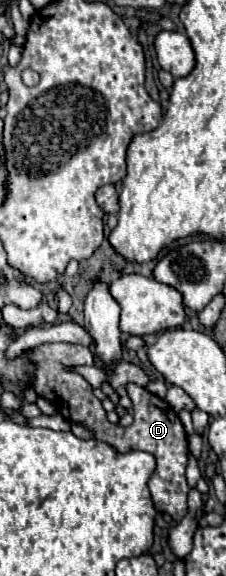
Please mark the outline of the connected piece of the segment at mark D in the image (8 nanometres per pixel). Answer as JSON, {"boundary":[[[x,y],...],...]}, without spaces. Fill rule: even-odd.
{"boundary":[[[42,344],[36,348],[30,348],[22,354],[32,364],[32,376],[30,386],[36,390],[38,396],[52,402],[52,406],[60,412],[60,416],[72,424],[82,424],[86,430],[94,434],[96,440],[112,444],[118,452],[130,452],[130,450],[144,450],[154,454],[156,458],[156,472],[148,482],[154,506],[158,512],[170,514],[174,520],[182,520],[186,516],[186,496],[188,496],[188,484],[186,484],[186,460],[188,460],[188,442],[184,426],[178,418],[178,414],[156,394],[150,394],[146,388],[128,384],[126,392],[132,400],[134,410],[134,422],[130,426],[118,426],[112,424],[106,418],[106,410],[100,404],[100,400],[92,394],[92,386],[74,370],[76,366],[92,366],[94,354],[86,346],[78,344]]]}

